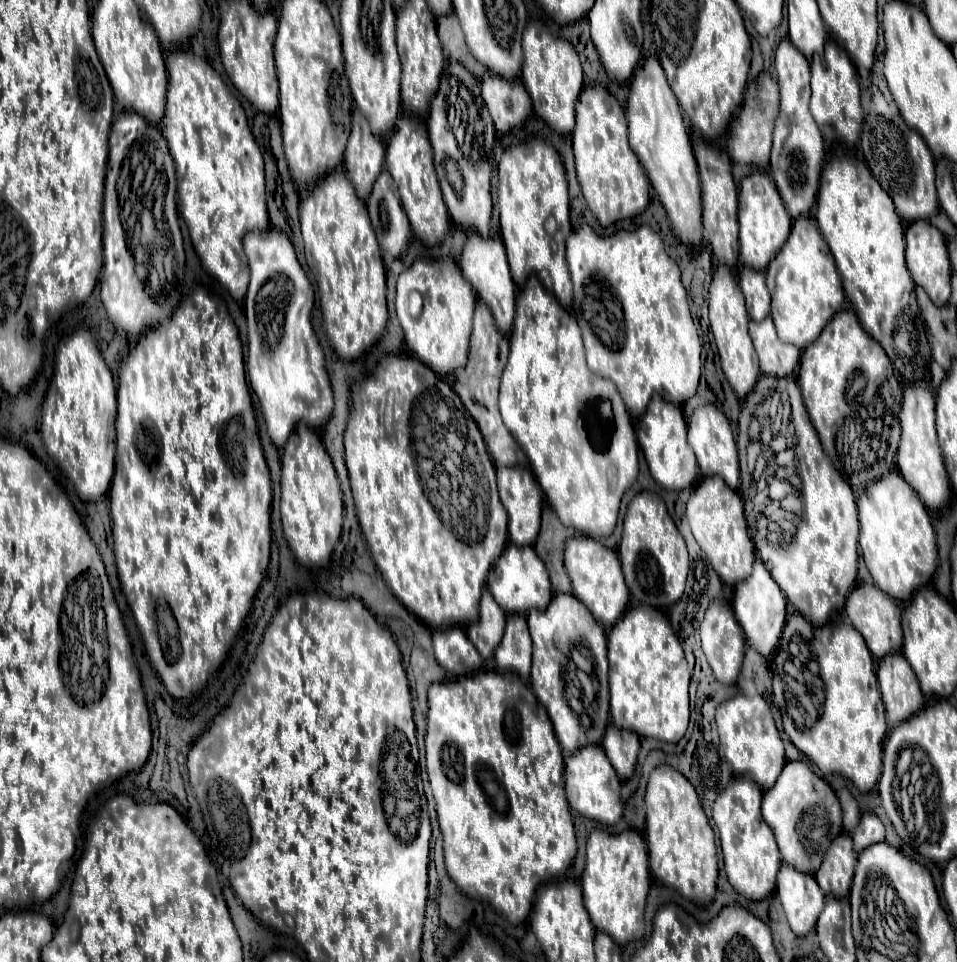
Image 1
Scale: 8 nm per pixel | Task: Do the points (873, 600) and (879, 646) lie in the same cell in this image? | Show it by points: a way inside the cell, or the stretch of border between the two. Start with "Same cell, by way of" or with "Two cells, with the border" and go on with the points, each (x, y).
Same cell, by way of (876, 623)

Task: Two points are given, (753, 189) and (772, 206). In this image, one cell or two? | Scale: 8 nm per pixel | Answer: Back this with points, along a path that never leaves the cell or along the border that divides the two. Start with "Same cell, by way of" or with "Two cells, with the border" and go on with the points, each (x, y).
Same cell, by way of (769, 189)

